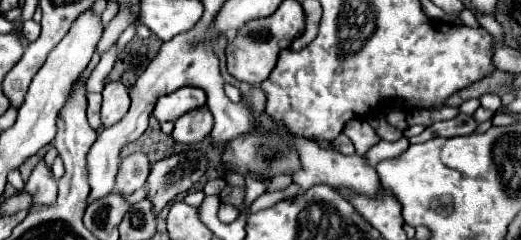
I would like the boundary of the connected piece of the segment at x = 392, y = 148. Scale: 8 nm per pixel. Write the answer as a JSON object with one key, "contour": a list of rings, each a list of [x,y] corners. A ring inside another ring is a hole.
{"contour":[[[401,138],[401,140],[397,140],[397,142],[385,142],[385,140],[381,140],[381,142],[377,142],[375,146],[371,146],[371,148],[367,150],[365,160],[367,160],[367,164],[375,166],[377,162],[381,162],[381,160],[385,160],[385,158],[395,158],[395,156],[399,156],[407,146],[409,146],[407,138]]]}

